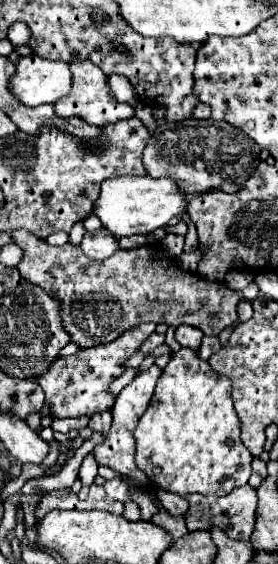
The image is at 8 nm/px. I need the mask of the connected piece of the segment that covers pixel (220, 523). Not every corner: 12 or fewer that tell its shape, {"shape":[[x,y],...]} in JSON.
{"shape":[[251,485],[227,497],[187,497],[187,529],[223,529],[247,541],[255,525]]}

